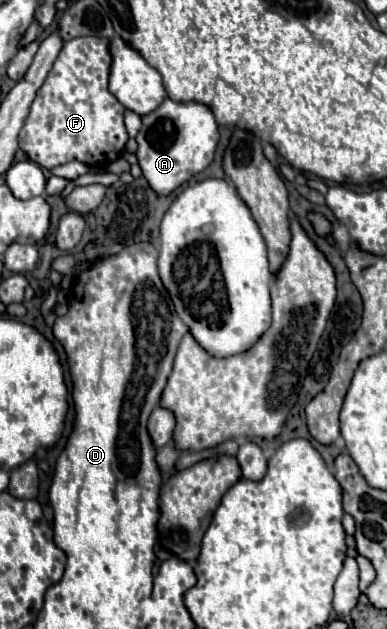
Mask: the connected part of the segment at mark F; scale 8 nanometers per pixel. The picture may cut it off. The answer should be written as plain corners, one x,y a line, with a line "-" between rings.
71,39
63,45
19,133
19,149
27,153
33,163
45,169
69,161
81,161
89,167
107,167
123,155
129,139
123,125
125,107
107,89
109,63
107,39

